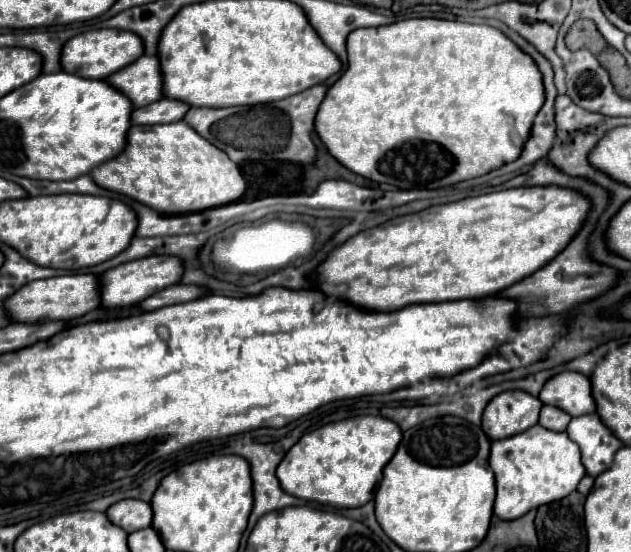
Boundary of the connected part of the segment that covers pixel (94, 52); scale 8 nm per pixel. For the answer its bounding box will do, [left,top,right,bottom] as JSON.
[59,28,143,80]

